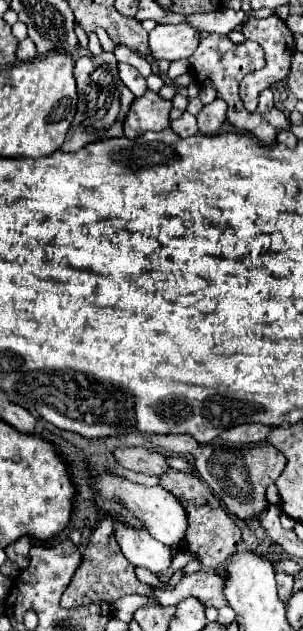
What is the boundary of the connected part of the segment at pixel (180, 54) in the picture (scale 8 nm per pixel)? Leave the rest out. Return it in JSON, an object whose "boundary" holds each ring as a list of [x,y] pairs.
{"boundary":[[[157,24],[149,32],[149,48],[153,60],[189,58],[199,44],[199,32],[189,24]]]}

